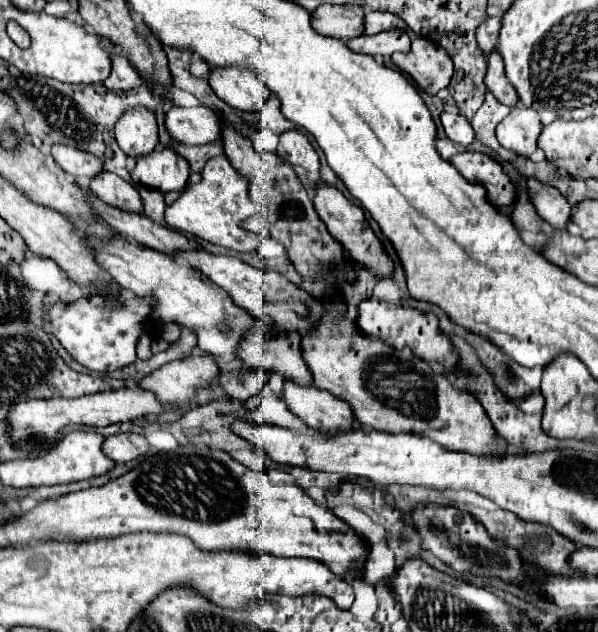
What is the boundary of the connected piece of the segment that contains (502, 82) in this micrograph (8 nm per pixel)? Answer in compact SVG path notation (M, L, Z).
M494 49L486 59L488 59L488 71L486 71L484 83L486 83L488 91L492 91L492 95L500 103L504 103L508 107L514 107L516 101L518 101L518 95L516 95L516 89L512 87L512 83L506 79L502 55Z

